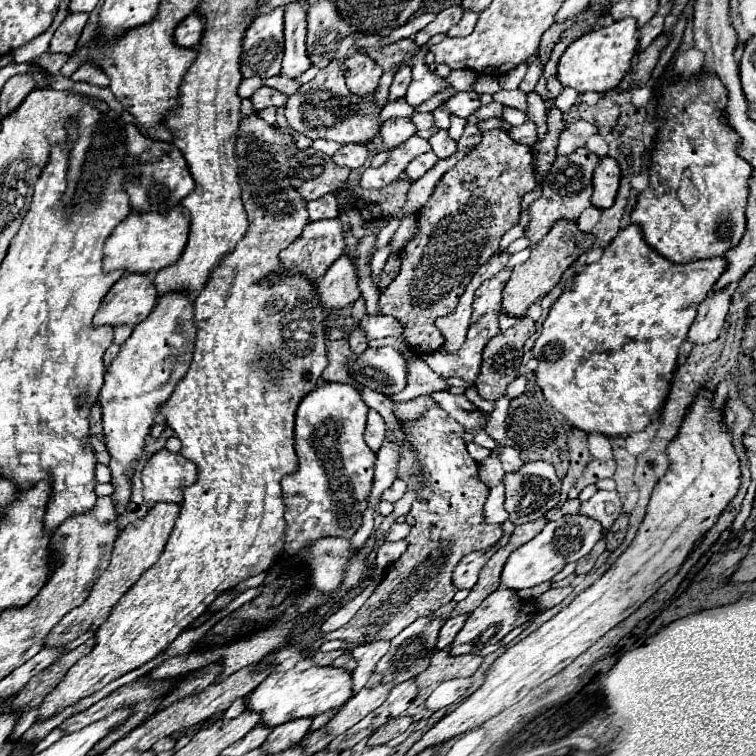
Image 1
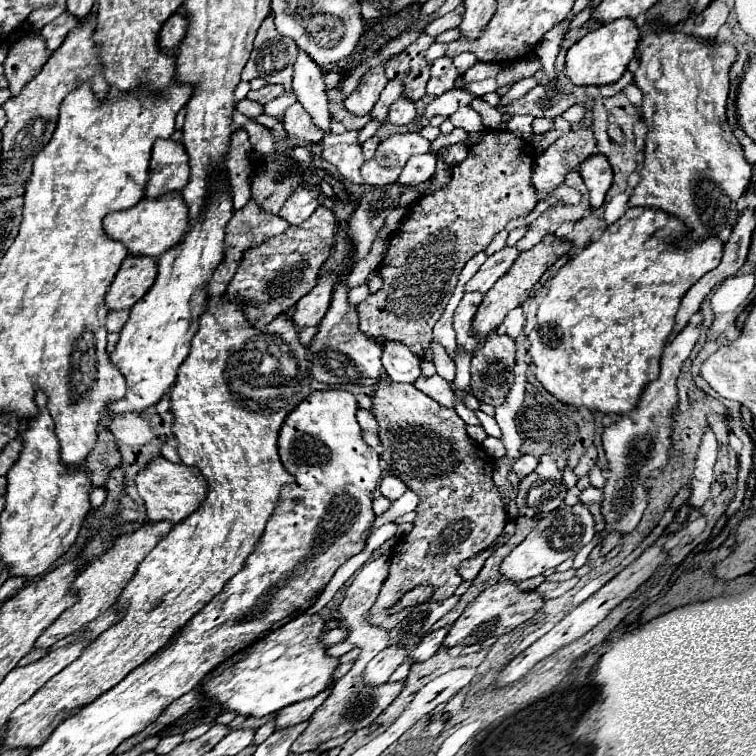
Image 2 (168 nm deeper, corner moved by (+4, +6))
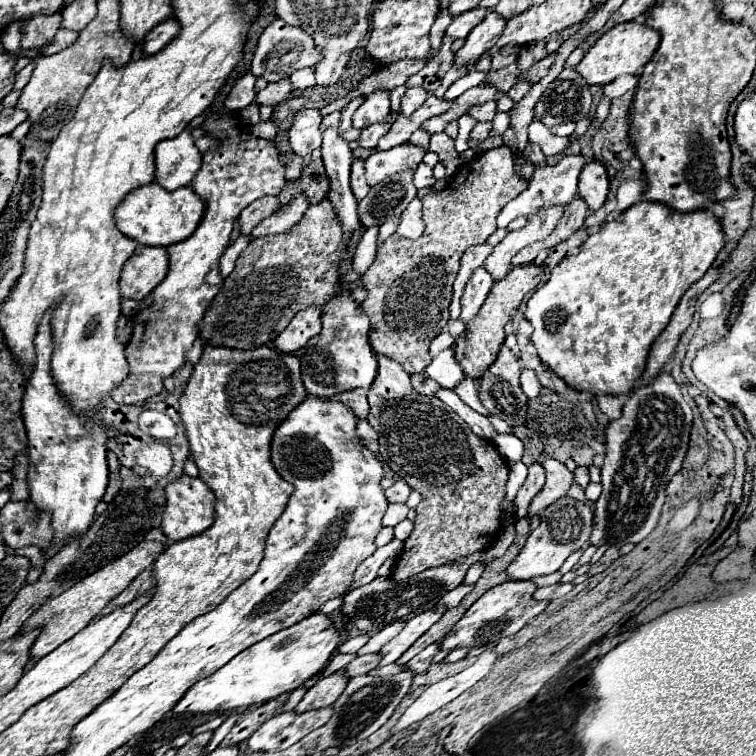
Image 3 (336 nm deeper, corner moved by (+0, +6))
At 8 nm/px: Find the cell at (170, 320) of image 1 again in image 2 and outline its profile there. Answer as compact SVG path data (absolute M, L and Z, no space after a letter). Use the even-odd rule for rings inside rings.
M215 196L207 220L199 220L191 232L171 250L159 258L157 280L151 290L131 308L131 316L121 330L121 338L111 352L111 362L119 368L127 382L127 394L107 404L107 410L117 414L141 414L151 410L175 382L177 368L189 354L191 338L197 332L203 304L207 294L203 284L211 278L211 272L223 258L223 236L229 218L233 216L231 196Z

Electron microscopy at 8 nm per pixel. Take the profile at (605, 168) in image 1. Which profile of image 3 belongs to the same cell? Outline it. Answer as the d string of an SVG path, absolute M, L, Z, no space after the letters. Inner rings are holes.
M593 160L583 166L583 172L579 174L579 198L585 200L589 210L599 210L607 198L609 192L609 178L607 170L601 162Z

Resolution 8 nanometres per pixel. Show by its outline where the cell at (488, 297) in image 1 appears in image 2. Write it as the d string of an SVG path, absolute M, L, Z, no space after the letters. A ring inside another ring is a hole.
M505 246L501 252L491 254L485 264L475 272L475 276L465 284L465 292L481 292L487 294L491 286L511 268L511 264L517 258L517 248Z

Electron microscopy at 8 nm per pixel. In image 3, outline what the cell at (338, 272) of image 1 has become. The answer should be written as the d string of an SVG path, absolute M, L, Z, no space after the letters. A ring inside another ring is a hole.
M305 308L303 312L297 312L291 324L275 338L273 348L283 354L295 354L299 348L303 348L309 338L317 336L321 332L321 308Z

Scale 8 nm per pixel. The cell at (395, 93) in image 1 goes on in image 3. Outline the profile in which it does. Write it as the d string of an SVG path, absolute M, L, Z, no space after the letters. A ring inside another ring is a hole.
M387 118L383 124L373 124L371 128L363 128L363 130L361 130L361 136L359 136L359 140L357 140L359 146L361 146L361 148L375 148L377 142L379 142L379 138L387 134L389 126L391 126L391 118Z

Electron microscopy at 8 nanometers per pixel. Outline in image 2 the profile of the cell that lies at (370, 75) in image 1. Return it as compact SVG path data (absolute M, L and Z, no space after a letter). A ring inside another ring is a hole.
M373 66L369 68L361 82L357 84L357 88L345 98L345 108L351 112L351 114L357 114L357 116L363 116L363 114L369 114L371 108L375 106L375 100L379 98L381 90L385 88L387 84L387 76L385 76L385 70L383 66Z

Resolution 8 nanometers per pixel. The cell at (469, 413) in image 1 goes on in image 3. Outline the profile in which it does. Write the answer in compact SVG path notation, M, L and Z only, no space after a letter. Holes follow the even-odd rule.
M413 374L411 376L411 386L419 392L419 394L427 394L427 396L433 396L435 388L439 386L433 378L429 378L427 374Z

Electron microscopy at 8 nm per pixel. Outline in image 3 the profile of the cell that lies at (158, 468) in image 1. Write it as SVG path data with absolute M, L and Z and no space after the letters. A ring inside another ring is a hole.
M181 476L179 480L171 482L167 488L167 508L163 514L163 524L161 530L163 534L169 538L169 542L179 542L191 536L197 536L201 532L205 532L207 528L211 528L213 524L213 508L215 508L215 496L213 492L207 488L207 484L203 484L201 478L191 478L191 476Z

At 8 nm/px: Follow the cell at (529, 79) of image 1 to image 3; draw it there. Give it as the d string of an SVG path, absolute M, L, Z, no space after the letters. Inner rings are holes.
M497 112L497 116L493 118L493 130L489 136L501 136L509 126L509 112Z

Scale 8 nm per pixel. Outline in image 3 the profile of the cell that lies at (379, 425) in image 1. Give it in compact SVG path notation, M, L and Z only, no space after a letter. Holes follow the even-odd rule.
M357 420L357 436L359 436L363 446L367 446L371 452L377 452L377 448L379 448L377 446L377 434L365 420Z

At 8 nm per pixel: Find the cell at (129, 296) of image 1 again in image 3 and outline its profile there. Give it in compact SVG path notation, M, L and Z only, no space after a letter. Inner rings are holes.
M137 246L133 256L125 262L121 272L121 296L143 300L155 286L159 286L169 270L167 250L161 246Z

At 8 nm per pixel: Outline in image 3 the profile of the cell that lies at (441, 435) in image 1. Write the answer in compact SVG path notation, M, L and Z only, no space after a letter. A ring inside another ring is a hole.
M377 356L379 368L377 376L369 388L369 416L367 422L379 434L379 454L383 462L403 478L413 490L417 490L423 500L417 506L415 528L411 536L403 544L401 558L393 570L393 578L403 582L431 566L441 566L459 556L469 556L485 550L493 544L499 524L501 524L501 502L505 498L505 484L509 478L509 464L497 452L495 444L483 440L471 432L471 428L457 416L447 404L443 404L435 396L423 396L411 388L409 374L403 366L389 356Z

